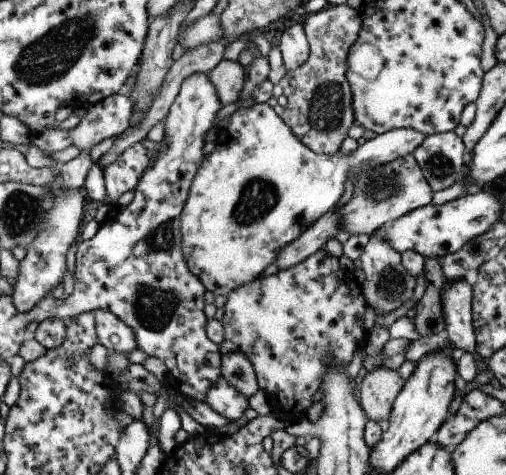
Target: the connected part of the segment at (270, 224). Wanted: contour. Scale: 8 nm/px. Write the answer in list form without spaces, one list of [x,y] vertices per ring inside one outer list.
[[[265,102],[239,108],[230,115],[226,127],[218,129],[213,149],[204,153],[179,215],[181,255],[189,273],[214,296],[227,296],[233,289],[254,281],[275,261],[285,245],[292,243],[341,202],[352,177],[367,173],[367,169],[375,169],[375,165],[387,165],[389,161],[412,154],[425,137],[413,129],[396,128],[377,134],[369,141],[360,141],[351,154],[339,150],[333,155],[317,154],[305,147]]]

